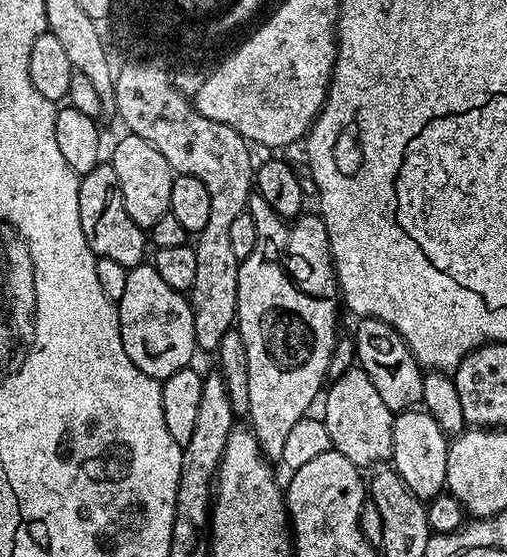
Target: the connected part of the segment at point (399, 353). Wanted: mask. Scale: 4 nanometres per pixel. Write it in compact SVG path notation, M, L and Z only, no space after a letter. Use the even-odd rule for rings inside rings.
M362 318L355 324L356 360L359 369L364 370L366 376L370 376L382 404L386 404L386 408L390 408L393 415L419 407L422 403L422 380L425 371L414 352L410 352L404 337L393 326L386 324L386 320Z

